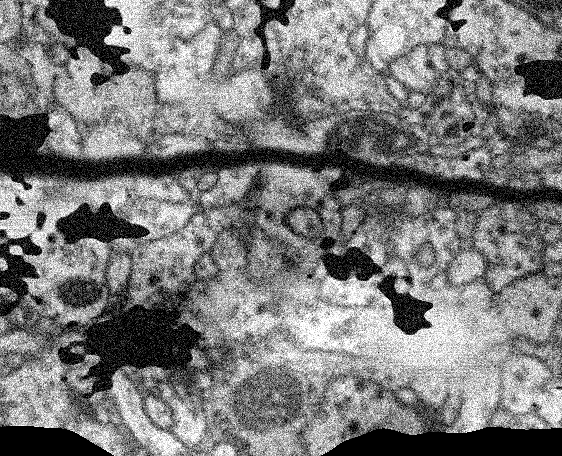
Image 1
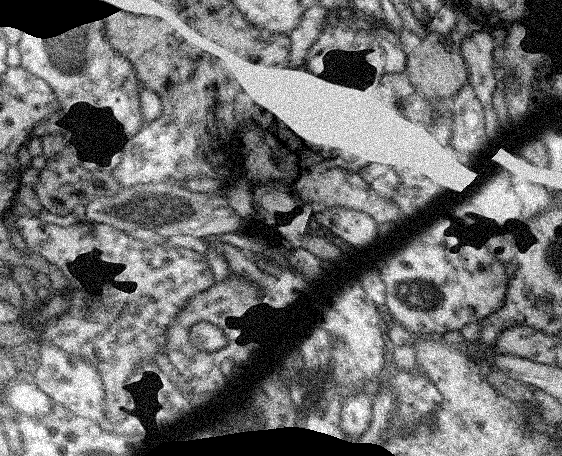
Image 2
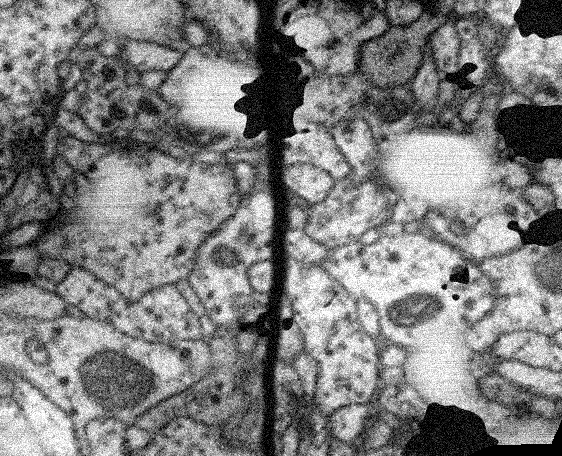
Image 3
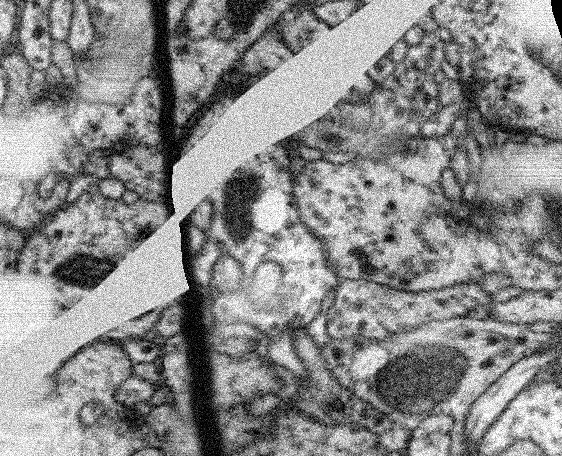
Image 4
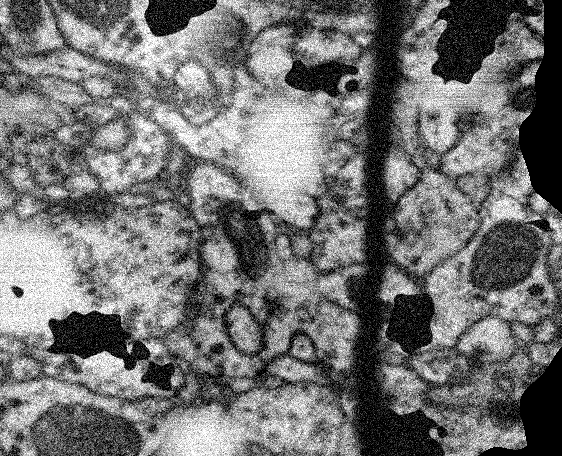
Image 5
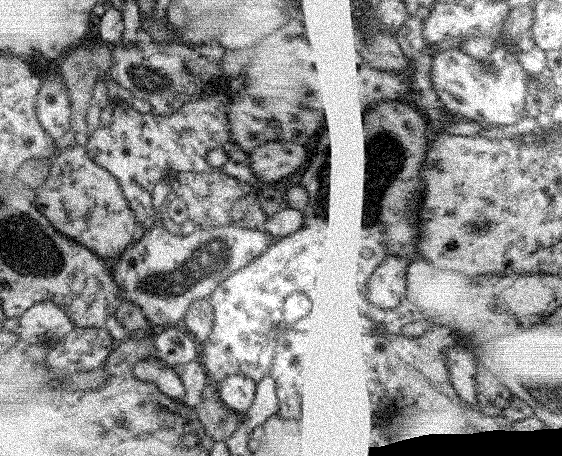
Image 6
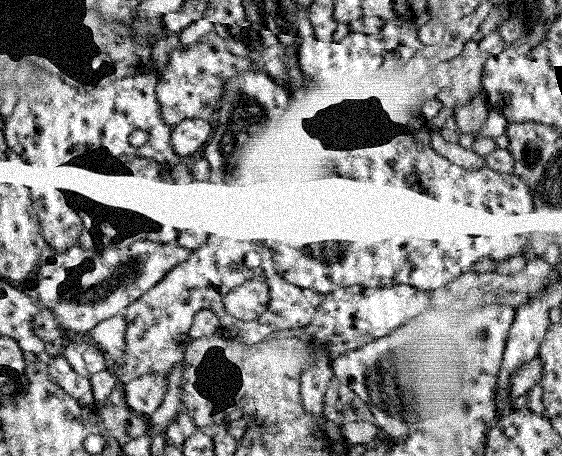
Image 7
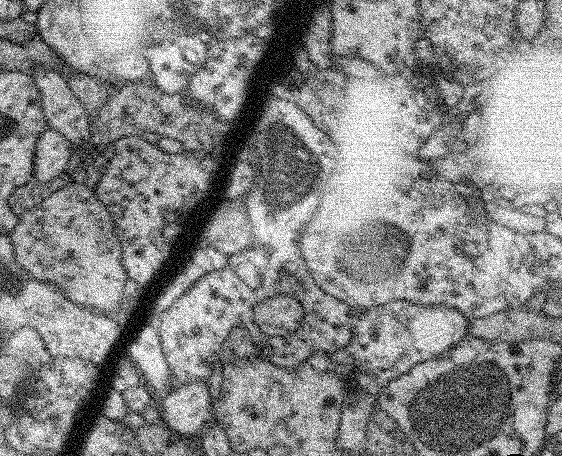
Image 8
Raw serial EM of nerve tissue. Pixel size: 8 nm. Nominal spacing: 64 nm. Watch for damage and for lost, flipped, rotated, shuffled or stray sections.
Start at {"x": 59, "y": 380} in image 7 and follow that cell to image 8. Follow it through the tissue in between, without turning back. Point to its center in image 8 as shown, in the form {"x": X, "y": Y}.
{"x": 8, "y": 299}

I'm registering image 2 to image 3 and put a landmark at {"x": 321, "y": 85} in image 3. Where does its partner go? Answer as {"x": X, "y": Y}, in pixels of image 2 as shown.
{"x": 316, "y": 166}

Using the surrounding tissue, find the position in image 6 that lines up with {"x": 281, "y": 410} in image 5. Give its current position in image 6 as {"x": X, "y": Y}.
{"x": 380, "y": 361}

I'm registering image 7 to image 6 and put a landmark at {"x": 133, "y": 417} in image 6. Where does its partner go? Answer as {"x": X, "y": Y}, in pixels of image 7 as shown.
{"x": 47, "y": 421}

